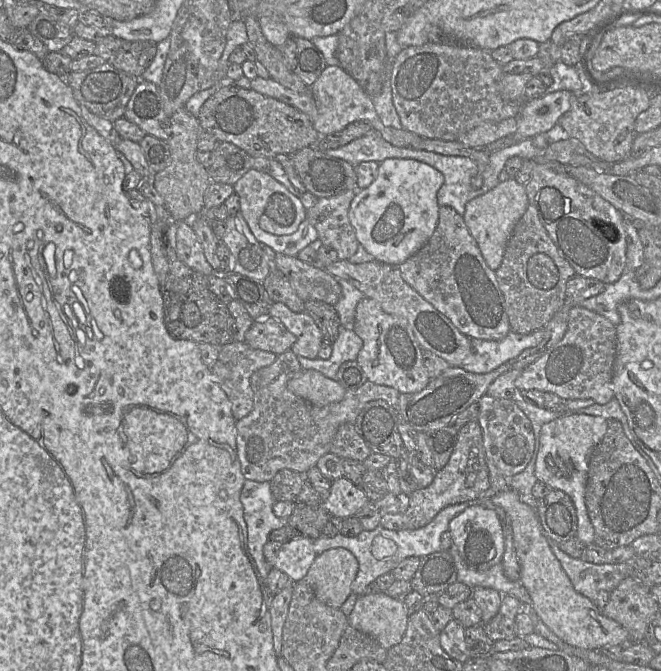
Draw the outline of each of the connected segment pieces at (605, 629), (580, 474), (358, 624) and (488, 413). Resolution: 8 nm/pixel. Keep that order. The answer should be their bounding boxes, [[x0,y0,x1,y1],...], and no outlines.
[[490,488,630,649],[534,412,607,544],[348,592,408,650],[476,394,535,478]]

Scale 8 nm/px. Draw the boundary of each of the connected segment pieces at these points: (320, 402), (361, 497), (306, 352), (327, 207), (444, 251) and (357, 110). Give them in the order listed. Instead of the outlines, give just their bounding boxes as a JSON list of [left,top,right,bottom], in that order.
[[287,370,346,406],[323,476,369,519],[269,302,323,358],[306,189,359,260],[399,206,511,340],[311,65,384,136]]

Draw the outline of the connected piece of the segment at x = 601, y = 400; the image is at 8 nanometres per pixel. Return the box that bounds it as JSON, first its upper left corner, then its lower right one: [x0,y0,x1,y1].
[515,306,617,404]

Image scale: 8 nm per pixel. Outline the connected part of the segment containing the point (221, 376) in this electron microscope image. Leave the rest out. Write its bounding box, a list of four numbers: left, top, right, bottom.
[211,342,276,420]

